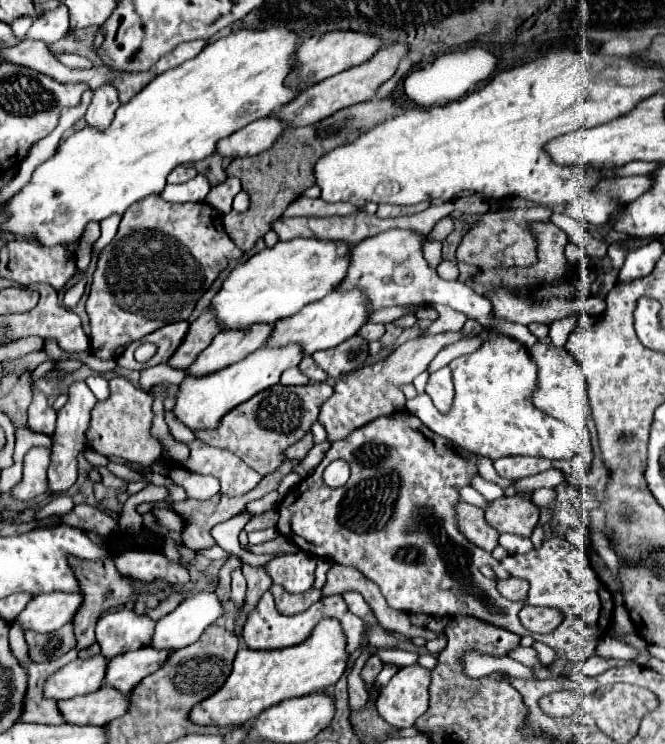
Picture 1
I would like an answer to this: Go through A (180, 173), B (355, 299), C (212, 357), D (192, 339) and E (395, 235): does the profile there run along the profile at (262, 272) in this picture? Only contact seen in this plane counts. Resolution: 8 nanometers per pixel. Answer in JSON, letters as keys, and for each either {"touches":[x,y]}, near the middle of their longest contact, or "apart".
{"A":"apart","B":{"touches":[306,305]},"C":{"touches":[250,325]},"D":{"touches":[217,319]},"E":{"touches":[347,268]}}

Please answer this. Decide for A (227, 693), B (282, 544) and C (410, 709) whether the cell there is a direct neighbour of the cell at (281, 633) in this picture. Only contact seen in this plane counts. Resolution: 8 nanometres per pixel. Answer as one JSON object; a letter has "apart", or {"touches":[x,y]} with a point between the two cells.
{"A":{"touches":[307,637]},"B":"apart","C":"apart"}

